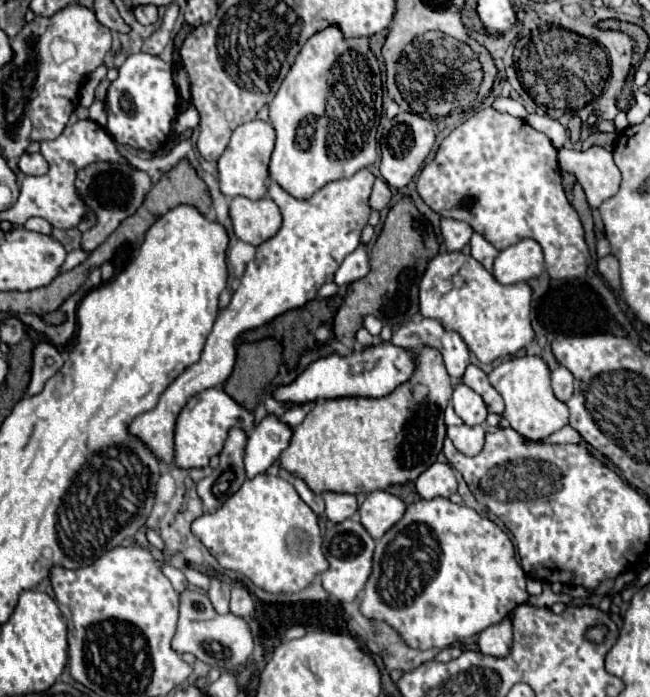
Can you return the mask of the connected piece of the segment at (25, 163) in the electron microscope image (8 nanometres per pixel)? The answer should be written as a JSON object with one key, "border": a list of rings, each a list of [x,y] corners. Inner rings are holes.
{"border":[[[25,153],[19,159],[19,171],[23,175],[45,175],[47,169],[49,165],[41,153]]]}

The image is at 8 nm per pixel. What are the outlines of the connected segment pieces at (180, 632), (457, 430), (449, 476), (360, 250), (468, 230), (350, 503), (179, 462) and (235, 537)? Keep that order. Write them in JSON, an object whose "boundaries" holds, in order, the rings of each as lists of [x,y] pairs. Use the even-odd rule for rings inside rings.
{"boundaries":[[[[185,589],[179,593],[179,623],[171,647],[177,653],[193,653],[197,659],[211,667],[231,669],[245,663],[251,657],[255,641],[247,619],[241,619],[239,615],[233,613],[217,615],[205,593]]],[[[461,425],[461,427],[449,427],[447,437],[453,441],[453,445],[463,453],[463,455],[479,455],[483,445],[485,445],[485,429],[483,425]]],[[[433,463],[425,473],[421,473],[415,481],[417,493],[423,499],[433,497],[449,497],[457,491],[457,479],[449,465],[445,463]]],[[[359,245],[351,255],[345,257],[343,265],[335,273],[335,283],[337,285],[347,285],[353,283],[369,273],[369,259],[367,259],[367,249],[365,245]]],[[[441,219],[441,233],[449,251],[461,251],[475,231],[469,223],[461,223],[459,219]]],[[[327,491],[327,493],[323,493],[323,499],[325,499],[325,515],[333,523],[341,523],[341,521],[353,517],[357,511],[355,495]]],[[[221,387],[205,389],[193,395],[187,405],[177,415],[175,425],[175,465],[183,469],[191,467],[207,467],[213,455],[219,455],[229,431],[233,427],[241,427],[245,433],[255,429],[255,415],[241,405],[237,405]]],[[[261,473],[255,479],[247,479],[223,507],[215,513],[203,513],[193,521],[191,529],[221,567],[243,573],[269,593],[297,593],[329,569],[321,553],[319,519],[283,477]],[[293,531],[303,531],[307,543],[297,543],[295,549],[289,549],[287,539]]]]}

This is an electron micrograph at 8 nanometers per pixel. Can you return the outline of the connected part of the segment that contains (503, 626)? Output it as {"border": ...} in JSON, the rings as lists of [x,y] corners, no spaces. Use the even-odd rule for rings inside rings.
{"border":[[[503,619],[501,623],[495,623],[479,633],[479,649],[483,655],[495,655],[503,657],[509,653],[513,641],[513,625],[511,619]]]}

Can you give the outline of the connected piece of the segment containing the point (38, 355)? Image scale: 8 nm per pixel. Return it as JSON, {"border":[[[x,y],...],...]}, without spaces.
{"border":[[[49,343],[37,345],[33,351],[33,371],[31,371],[31,383],[27,395],[37,395],[43,389],[45,381],[55,375],[57,369],[63,367],[63,363],[65,359],[55,345]]]}

